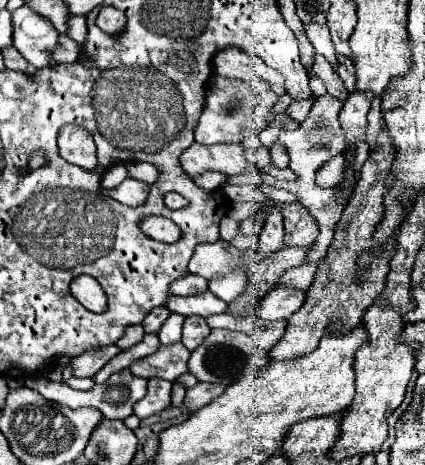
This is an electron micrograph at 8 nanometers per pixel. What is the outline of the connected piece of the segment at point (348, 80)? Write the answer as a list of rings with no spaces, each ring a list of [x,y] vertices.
[[[338,54],[338,62],[340,62],[340,66],[336,68],[336,72],[338,72],[340,78],[344,80],[346,90],[348,90],[348,92],[354,92],[354,82],[356,82],[356,78],[354,78],[354,64],[352,64],[352,60],[346,58],[346,56],[342,56],[342,54]]]

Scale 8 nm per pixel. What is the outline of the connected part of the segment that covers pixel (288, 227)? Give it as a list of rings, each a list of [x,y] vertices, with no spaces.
[[[276,202],[274,206],[282,210],[284,230],[286,230],[284,240],[288,246],[308,246],[316,242],[318,236],[316,220],[310,216],[308,210],[304,210],[300,202],[292,202],[292,204]]]

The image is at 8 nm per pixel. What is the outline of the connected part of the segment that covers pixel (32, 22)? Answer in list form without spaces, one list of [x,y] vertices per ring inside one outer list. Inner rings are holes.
[[[28,6],[12,14],[14,20],[14,48],[34,66],[44,68],[52,64],[52,52],[58,46],[58,32],[52,22]]]

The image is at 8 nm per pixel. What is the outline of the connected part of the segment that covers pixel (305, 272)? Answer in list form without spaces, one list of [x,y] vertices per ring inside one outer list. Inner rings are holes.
[[[322,260],[318,262],[310,262],[310,264],[302,264],[298,268],[290,268],[280,276],[280,284],[284,286],[292,286],[298,290],[308,290],[312,284],[312,278],[316,274],[316,266],[320,266]]]

